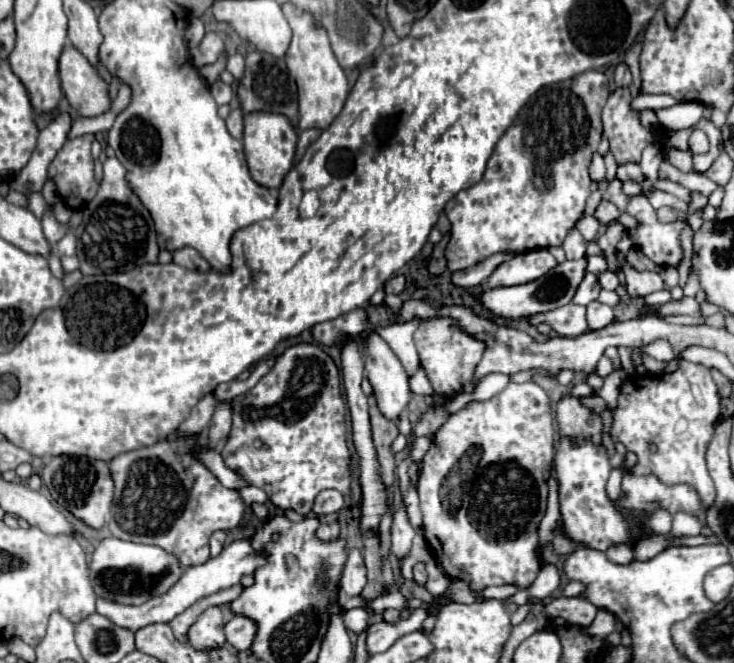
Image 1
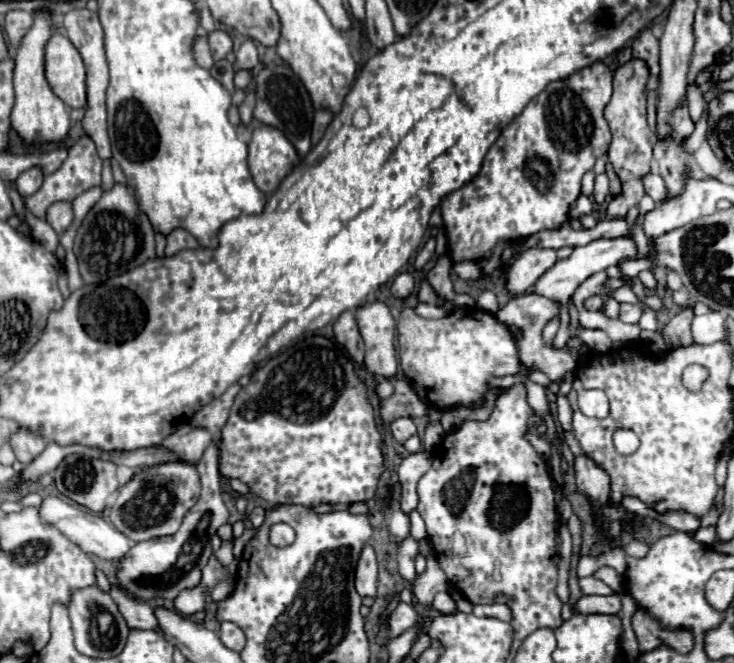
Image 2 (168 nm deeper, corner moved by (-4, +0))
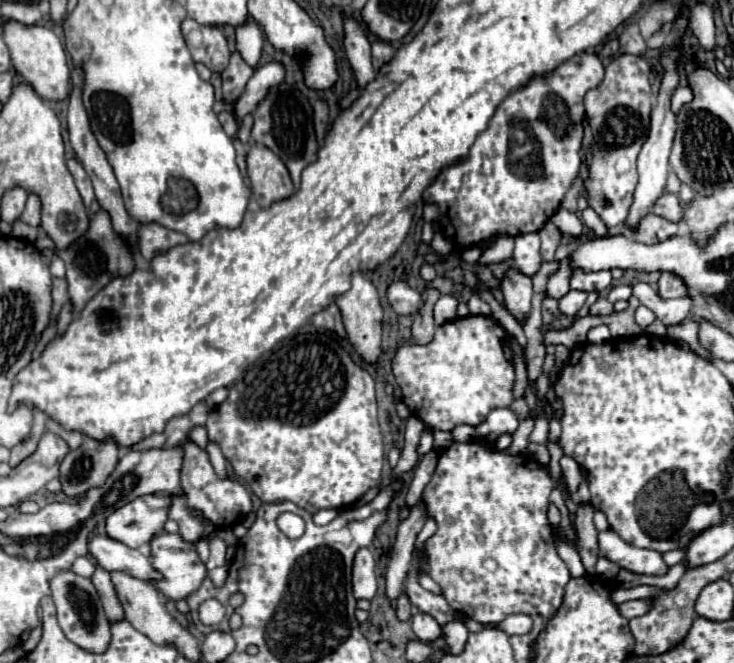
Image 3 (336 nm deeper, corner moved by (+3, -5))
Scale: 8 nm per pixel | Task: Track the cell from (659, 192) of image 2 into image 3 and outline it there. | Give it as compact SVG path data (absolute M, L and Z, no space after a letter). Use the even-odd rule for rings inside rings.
M669 192L661 194L661 200L657 200L657 204L653 204L653 212L661 214L667 220L673 220L673 222L681 222L683 220L679 198L675 194L669 194Z

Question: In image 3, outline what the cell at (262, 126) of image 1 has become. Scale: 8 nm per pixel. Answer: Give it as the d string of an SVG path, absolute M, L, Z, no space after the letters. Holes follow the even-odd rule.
M253 144L247 152L247 174L253 198L261 208L267 208L295 192L289 170L281 158L261 144Z

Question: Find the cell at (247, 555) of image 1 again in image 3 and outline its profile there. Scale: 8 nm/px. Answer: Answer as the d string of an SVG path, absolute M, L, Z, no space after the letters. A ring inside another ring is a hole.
M83 556L83 558L77 558L73 562L73 572L79 574L79 576L85 576L85 578L91 578L93 572L95 572L95 564L91 562L89 556Z

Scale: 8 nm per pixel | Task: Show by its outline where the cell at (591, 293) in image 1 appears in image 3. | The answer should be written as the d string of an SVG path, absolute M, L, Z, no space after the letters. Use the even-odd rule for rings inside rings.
M593 272L593 274L583 274L585 284L581 284L581 290L607 290L611 286L611 276L609 272Z

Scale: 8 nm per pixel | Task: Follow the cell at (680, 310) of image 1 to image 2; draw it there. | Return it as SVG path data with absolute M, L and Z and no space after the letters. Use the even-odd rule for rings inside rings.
M620 303L620 321L624 323L638 323L642 315L642 309L636 307L636 305L630 305L630 303Z

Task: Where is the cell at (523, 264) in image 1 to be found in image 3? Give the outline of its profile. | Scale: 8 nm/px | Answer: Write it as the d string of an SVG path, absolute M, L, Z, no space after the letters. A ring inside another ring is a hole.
M537 232L515 236L515 250L513 250L515 270L525 276L535 276L541 268L541 240Z

